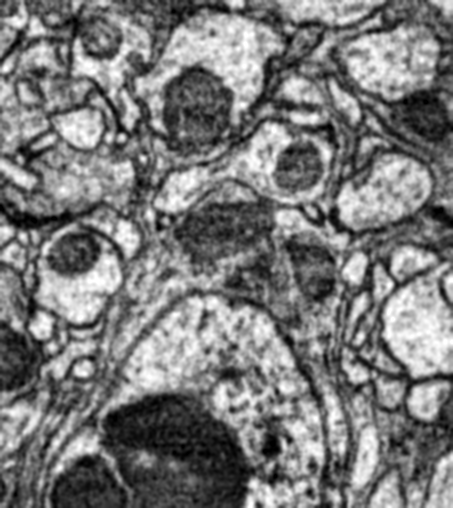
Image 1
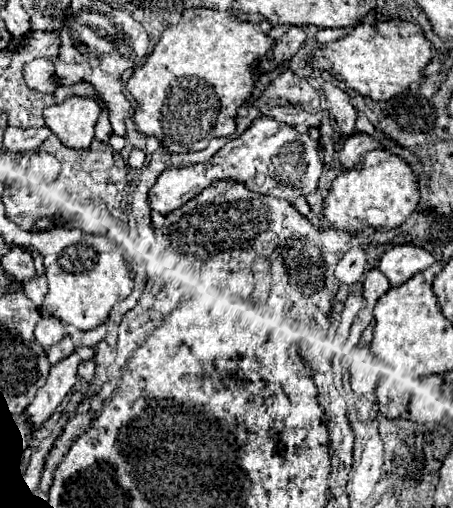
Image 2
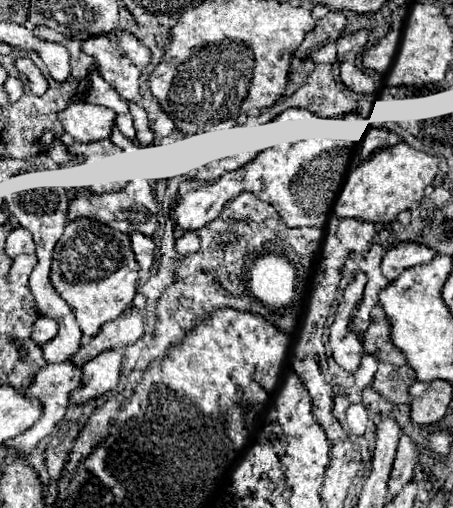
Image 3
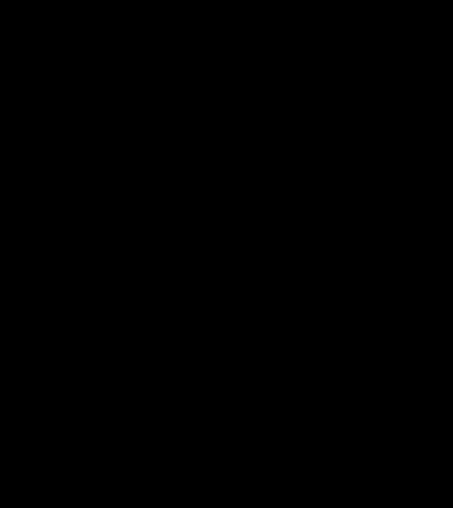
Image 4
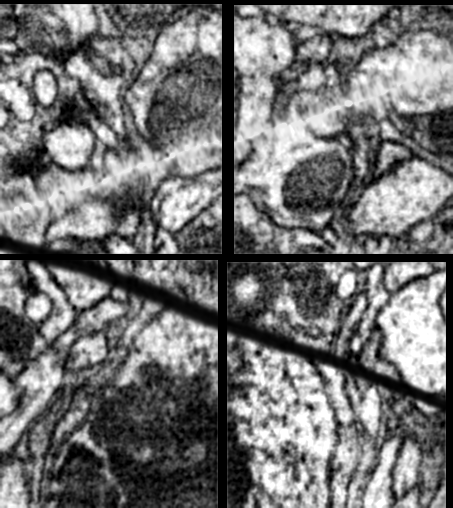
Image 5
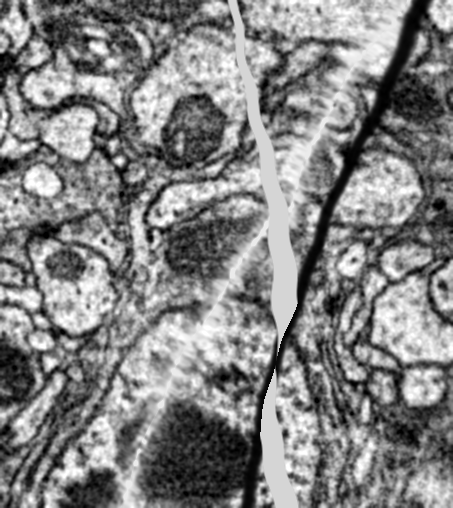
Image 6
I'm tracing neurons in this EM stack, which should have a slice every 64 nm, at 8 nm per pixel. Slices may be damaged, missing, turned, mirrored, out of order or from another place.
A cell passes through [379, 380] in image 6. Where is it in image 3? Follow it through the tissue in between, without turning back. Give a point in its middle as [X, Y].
[393, 381]

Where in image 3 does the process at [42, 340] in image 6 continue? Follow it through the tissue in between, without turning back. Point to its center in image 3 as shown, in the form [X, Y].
[47, 329]

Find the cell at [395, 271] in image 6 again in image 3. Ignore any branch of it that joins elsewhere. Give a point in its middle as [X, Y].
[406, 256]

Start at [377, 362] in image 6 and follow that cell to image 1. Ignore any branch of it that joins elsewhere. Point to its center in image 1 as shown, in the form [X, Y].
[373, 352]

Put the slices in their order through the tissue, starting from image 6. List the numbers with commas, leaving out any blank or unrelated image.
6, 2, 1, 5, 3

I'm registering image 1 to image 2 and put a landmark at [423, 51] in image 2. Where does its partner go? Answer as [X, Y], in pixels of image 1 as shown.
[429, 54]

